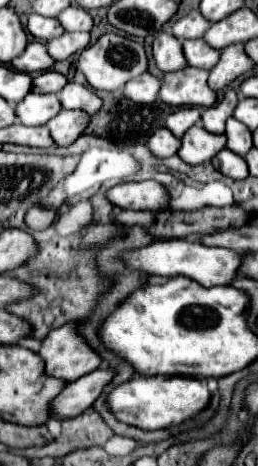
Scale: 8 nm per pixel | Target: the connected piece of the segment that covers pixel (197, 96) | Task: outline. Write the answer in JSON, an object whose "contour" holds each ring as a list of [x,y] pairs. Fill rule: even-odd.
{"contour":[[[191,67],[165,73],[157,97],[173,107],[211,107],[217,95],[209,89],[207,77],[209,71]]]}

